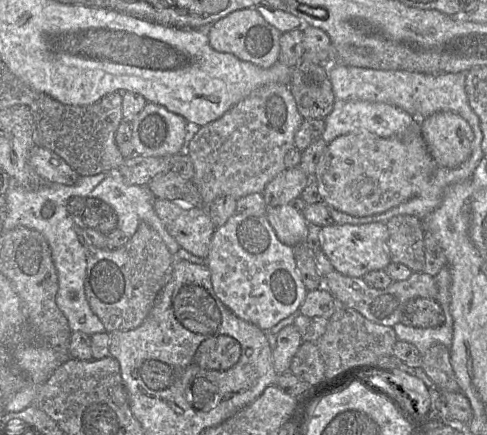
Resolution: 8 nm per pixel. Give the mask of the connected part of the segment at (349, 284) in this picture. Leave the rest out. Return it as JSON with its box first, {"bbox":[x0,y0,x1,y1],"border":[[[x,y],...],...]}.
{"bbox":[322,270,438,327],"border":[[[335,270],[324,276],[322,281],[323,287],[344,305],[356,310],[371,322],[388,327],[393,327],[401,321],[403,310],[409,301],[419,297],[436,300],[438,295],[434,277],[425,273],[413,272],[408,279],[393,281],[385,289],[371,288],[362,278],[348,277]]]}

